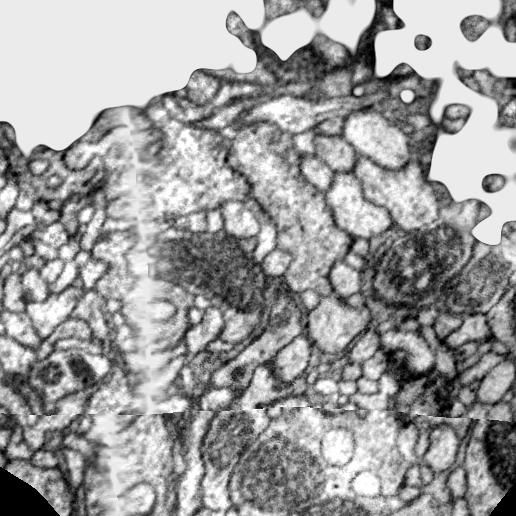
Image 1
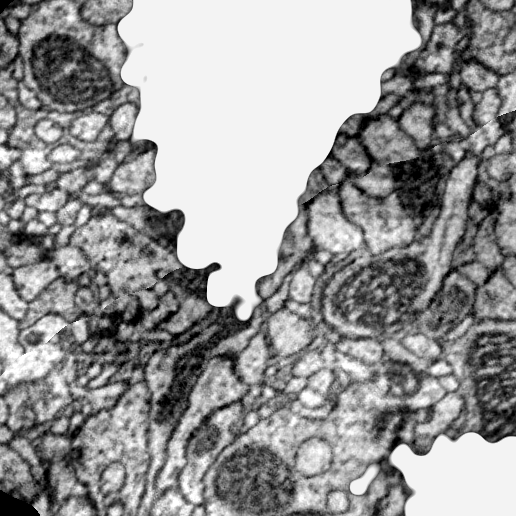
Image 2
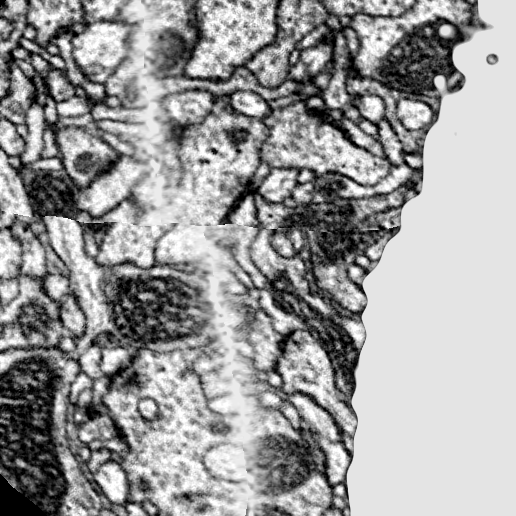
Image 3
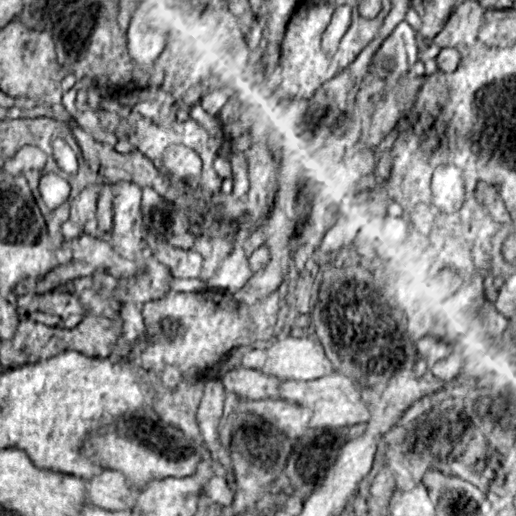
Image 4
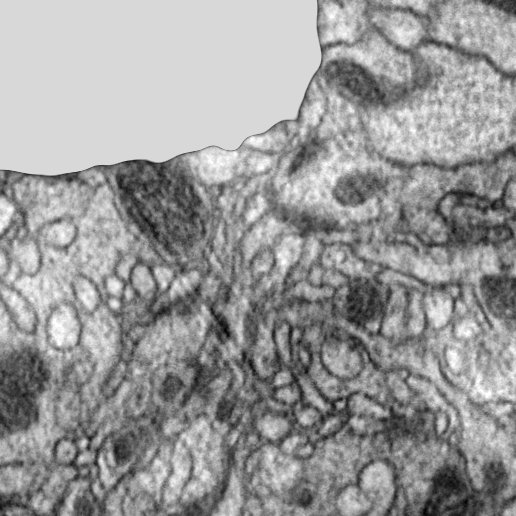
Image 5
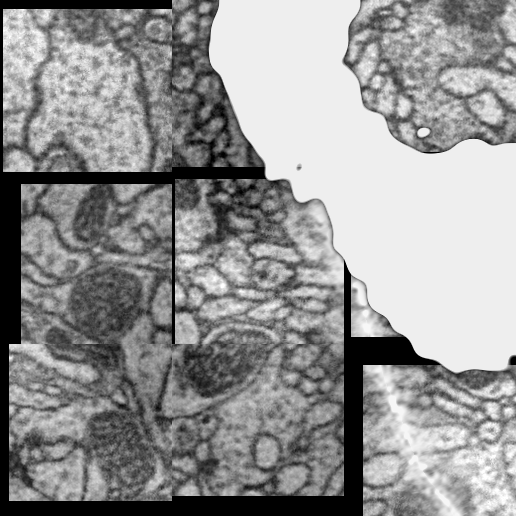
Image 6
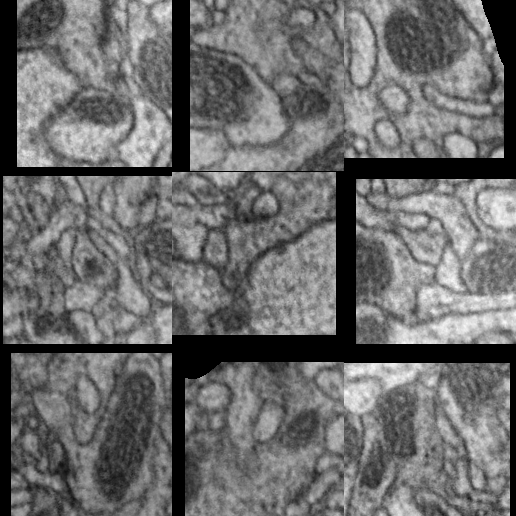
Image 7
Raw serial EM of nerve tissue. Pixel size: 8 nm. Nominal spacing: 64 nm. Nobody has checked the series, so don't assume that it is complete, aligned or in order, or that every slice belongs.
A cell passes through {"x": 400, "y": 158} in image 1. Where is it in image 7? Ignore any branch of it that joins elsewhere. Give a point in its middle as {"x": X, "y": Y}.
{"x": 360, "y": 396}

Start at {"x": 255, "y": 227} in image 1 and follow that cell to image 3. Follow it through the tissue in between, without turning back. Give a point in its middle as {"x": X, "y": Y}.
{"x": 278, "y": 185}

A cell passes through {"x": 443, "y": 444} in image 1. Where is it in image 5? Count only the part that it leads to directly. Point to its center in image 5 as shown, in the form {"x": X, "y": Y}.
{"x": 2, "y": 211}

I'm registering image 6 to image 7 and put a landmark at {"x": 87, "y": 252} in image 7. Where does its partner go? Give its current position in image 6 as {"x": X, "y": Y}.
{"x": 275, "y": 275}

